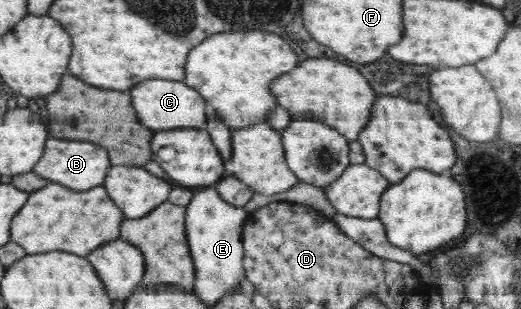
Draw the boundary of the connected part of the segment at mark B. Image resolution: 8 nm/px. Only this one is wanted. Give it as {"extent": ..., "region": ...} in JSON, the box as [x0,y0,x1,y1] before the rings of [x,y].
{"extent":[37,139,113,191],"region":[[[49,139],[49,149],[41,161],[41,165],[37,165],[37,173],[47,177],[47,179],[53,179],[57,183],[63,183],[63,185],[69,185],[73,189],[81,189],[81,191],[89,191],[93,187],[99,187],[99,185],[105,185],[107,181],[107,175],[111,171],[113,163],[111,157],[109,157],[109,151],[103,149],[101,145],[95,145],[91,141],[85,141],[85,143],[79,143],[79,141],[61,141],[61,139]]]}

